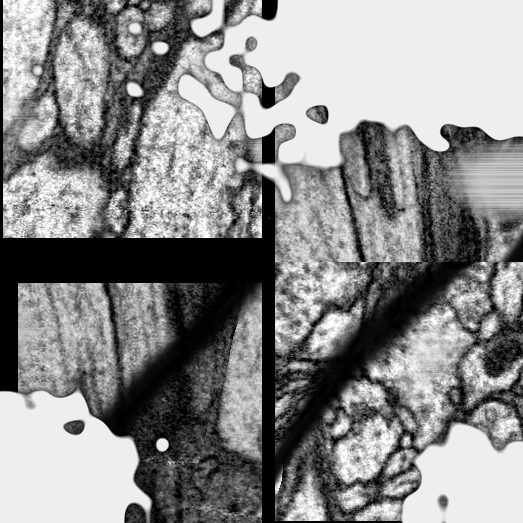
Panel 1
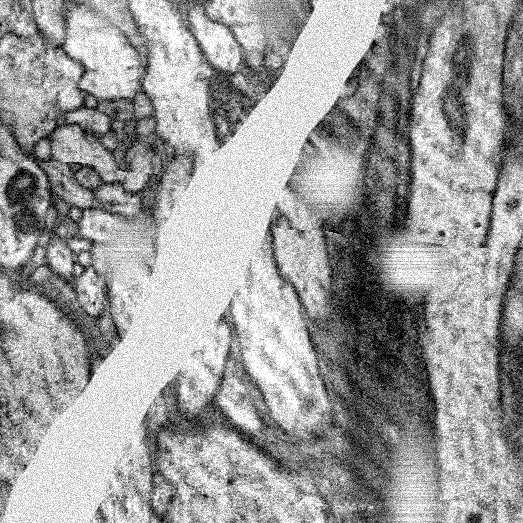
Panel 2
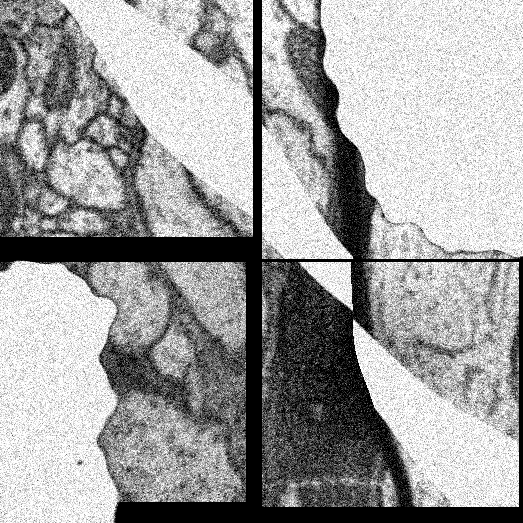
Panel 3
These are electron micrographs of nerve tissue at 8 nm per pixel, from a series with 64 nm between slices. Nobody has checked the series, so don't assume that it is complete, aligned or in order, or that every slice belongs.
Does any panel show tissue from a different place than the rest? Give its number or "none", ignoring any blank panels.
none

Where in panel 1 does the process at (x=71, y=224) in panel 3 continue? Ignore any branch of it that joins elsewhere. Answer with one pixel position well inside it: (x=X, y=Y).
(x=357, y=497)

